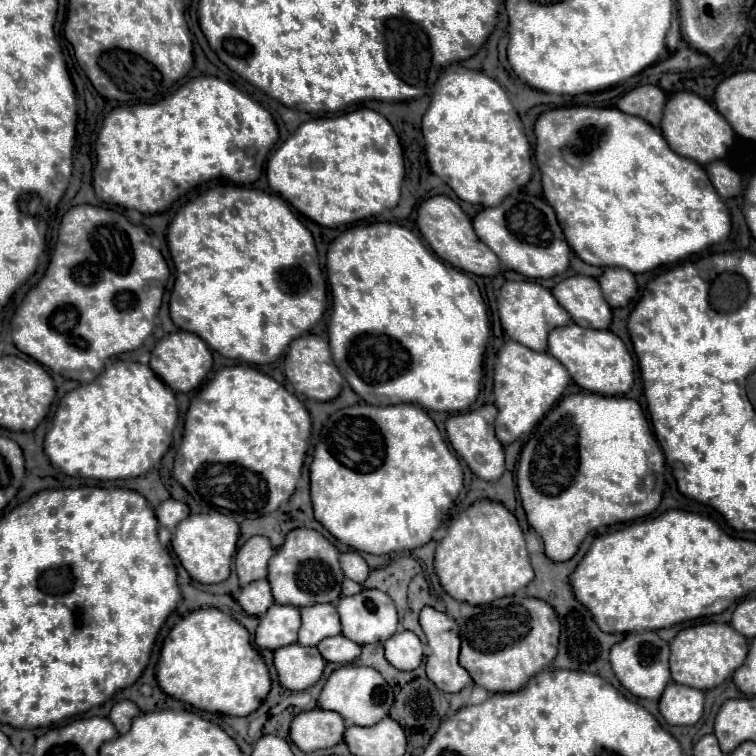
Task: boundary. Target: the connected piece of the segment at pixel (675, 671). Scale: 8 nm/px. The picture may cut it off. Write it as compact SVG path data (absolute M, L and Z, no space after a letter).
M698 624L692 628L684 628L670 642L670 672L672 680L698 688L702 692L720 686L726 678L734 674L734 670L744 662L748 654L748 646L744 636L736 634L728 624Z

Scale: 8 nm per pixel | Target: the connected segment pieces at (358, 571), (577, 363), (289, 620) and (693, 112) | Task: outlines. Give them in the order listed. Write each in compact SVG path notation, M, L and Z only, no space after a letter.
M344 552L340 554L340 566L346 578L354 580L354 582L364 582L370 574L368 564L364 562L364 558L358 552Z
M576 324L556 328L548 336L548 352L564 364L572 380L590 392L604 396L622 396L634 384L634 360L624 342L608 330L584 330Z
M272 604L268 612L260 616L254 642L258 648L278 650L282 646L294 644L298 640L298 630L300 630L300 610L296 610L296 606Z
M676 92L668 98L662 118L662 134L676 154L702 166L714 160L722 160L728 148L734 144L734 130L728 126L728 122L724 122L724 116L712 104L692 92Z

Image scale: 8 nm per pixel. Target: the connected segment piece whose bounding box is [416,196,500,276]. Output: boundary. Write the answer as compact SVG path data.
M432 196L426 202L422 202L420 208L418 208L416 222L418 222L420 234L426 238L430 248L444 262L448 262L448 264L452 264L452 266L456 266L466 273L476 274L476 276L498 274L500 262L498 262L496 254L492 254L492 250L488 250L488 246L484 246L484 242L480 242L480 238L476 238L476 232L472 228L470 218L448 196Z

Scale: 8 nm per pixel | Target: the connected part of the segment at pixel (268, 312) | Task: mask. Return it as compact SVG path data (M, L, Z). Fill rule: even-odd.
M234 184L216 186L176 212L166 238L176 266L170 318L226 358L270 364L326 310L326 282L316 262L314 238L276 194Z

